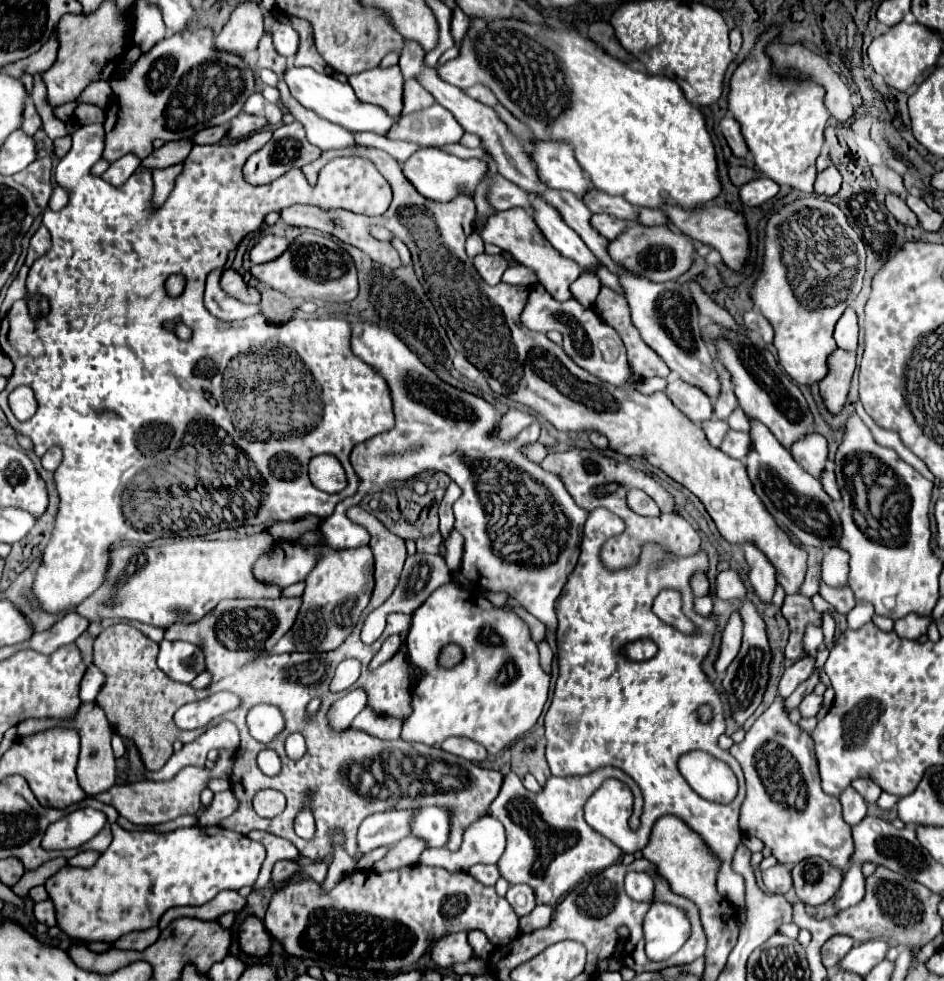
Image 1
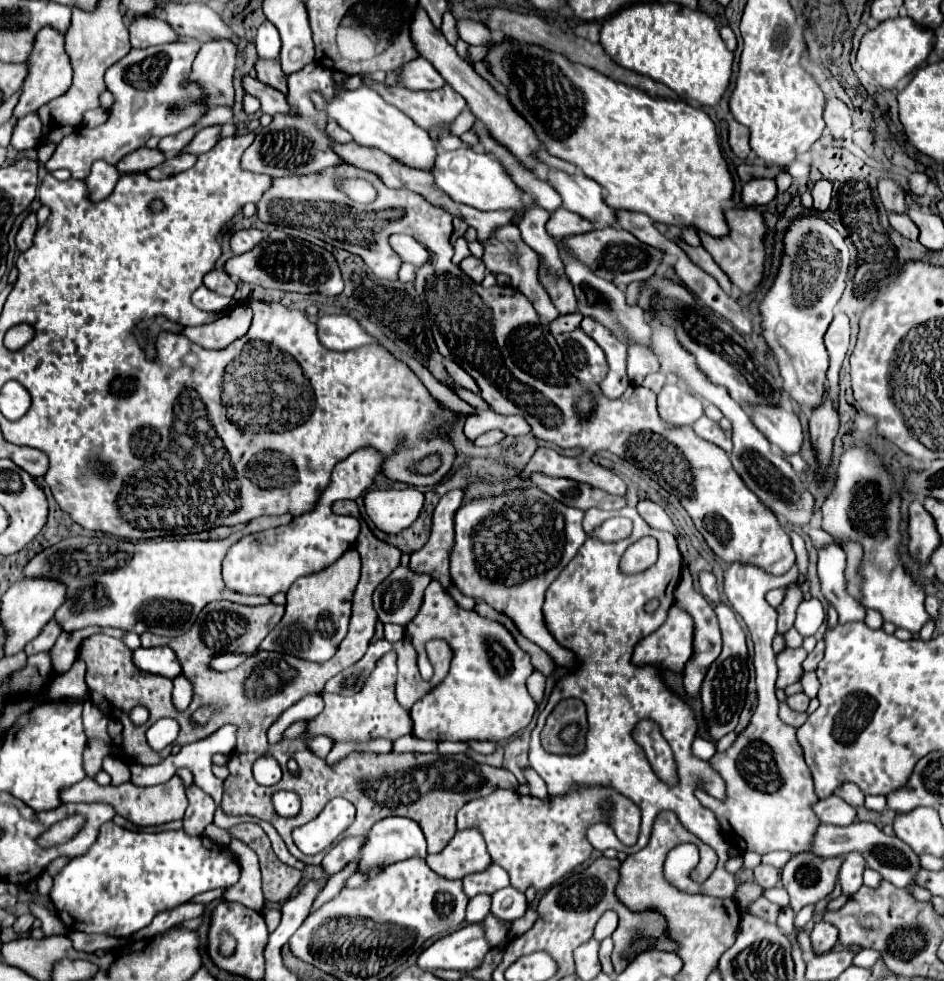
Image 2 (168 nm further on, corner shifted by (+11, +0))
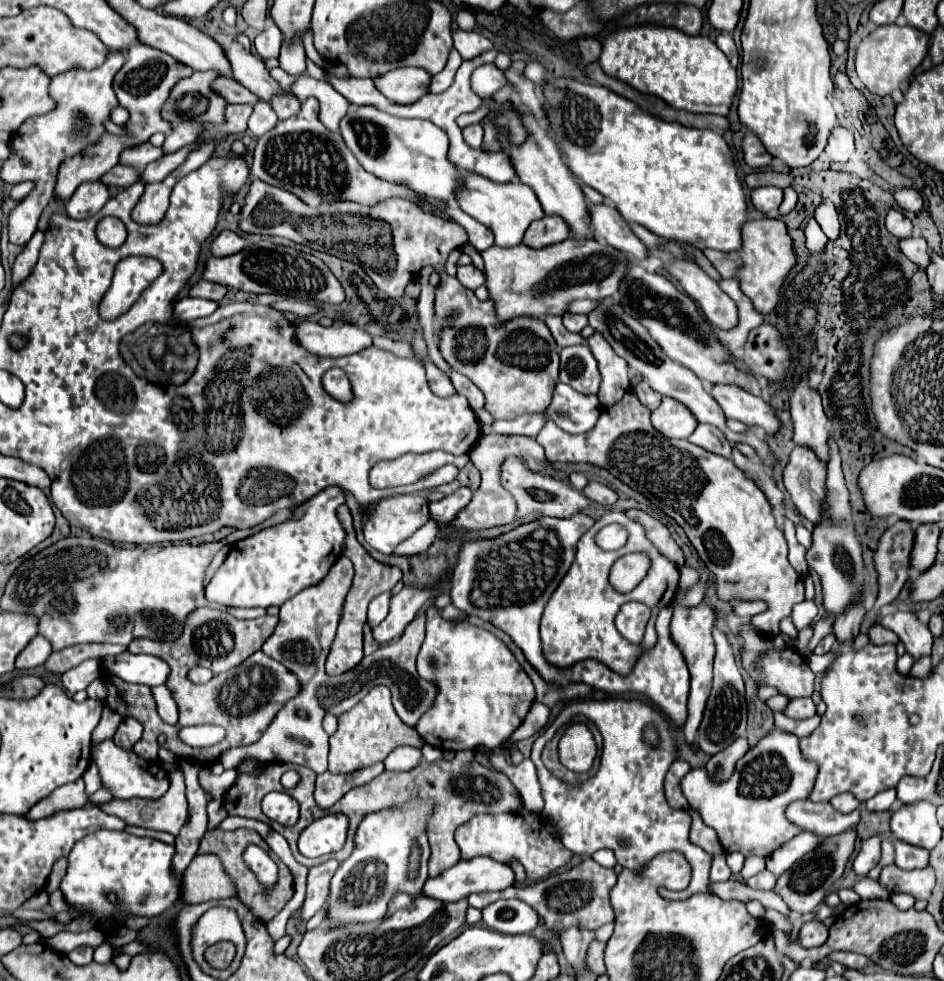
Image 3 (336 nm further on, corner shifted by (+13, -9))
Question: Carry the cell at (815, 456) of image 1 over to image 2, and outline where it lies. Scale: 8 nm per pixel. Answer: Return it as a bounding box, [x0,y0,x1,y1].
[750,405,802,455]

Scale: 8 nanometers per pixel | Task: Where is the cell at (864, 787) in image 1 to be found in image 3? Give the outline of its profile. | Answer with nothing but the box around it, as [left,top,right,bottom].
[830,794,860,814]

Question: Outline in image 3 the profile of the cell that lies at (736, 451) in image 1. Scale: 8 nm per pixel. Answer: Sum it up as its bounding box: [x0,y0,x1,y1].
[688,424,732,458]

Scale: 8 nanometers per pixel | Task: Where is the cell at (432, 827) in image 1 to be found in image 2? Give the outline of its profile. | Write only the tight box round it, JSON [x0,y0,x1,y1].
[356,817,426,875]

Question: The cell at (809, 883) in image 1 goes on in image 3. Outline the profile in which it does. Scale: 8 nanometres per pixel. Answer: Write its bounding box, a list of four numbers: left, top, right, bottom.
[774,830,856,914]

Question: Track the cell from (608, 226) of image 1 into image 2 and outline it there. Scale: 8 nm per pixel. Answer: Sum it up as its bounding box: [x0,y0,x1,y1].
[546,207,592,239]

